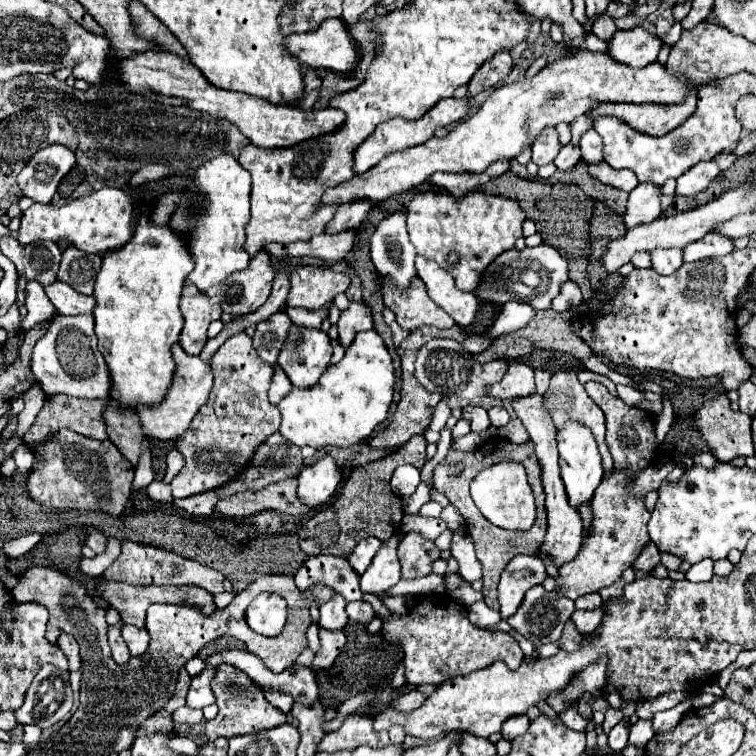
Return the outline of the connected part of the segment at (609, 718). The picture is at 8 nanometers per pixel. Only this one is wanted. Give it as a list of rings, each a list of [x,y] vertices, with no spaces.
[[[622,703],[622,707],[620,709],[608,709],[606,711],[606,719],[604,719],[604,723],[602,723],[602,727],[604,727],[604,733],[610,733],[610,729],[616,725],[616,723],[620,723],[620,719],[624,719],[624,717],[628,717],[632,713],[632,709],[628,709],[628,703]]]

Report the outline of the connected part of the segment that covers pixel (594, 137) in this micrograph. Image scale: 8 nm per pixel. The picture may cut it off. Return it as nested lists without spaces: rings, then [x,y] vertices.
[[[588,129],[580,137],[580,149],[582,149],[582,159],[586,163],[596,163],[602,161],[602,139],[596,133],[596,129]]]

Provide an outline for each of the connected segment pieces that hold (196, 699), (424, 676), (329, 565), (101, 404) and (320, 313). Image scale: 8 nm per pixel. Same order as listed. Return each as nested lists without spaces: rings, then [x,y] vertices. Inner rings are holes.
[[[206,669],[198,677],[192,679],[190,691],[188,691],[188,697],[186,697],[188,707],[202,709],[202,707],[214,703],[214,693],[210,689],[210,681],[214,679],[214,675],[216,675],[216,669]]]
[[[416,595],[412,605],[406,613],[394,613],[382,621],[382,637],[392,645],[400,645],[404,651],[404,667],[406,667],[406,681],[412,685],[440,685],[448,677],[468,675],[476,669],[484,669],[496,661],[503,661],[511,670],[516,670],[522,663],[522,649],[518,641],[508,633],[490,633],[484,631],[468,621],[466,605],[454,601],[448,595]]]
[[[332,555],[308,557],[308,561],[300,567],[300,571],[294,577],[302,593],[308,591],[312,585],[326,585],[336,593],[344,595],[346,601],[362,599],[358,579],[360,577],[352,573],[352,569],[348,569],[348,561]]]
[[[50,395],[46,401],[44,401],[44,407],[40,409],[36,421],[30,425],[30,429],[24,433],[22,441],[26,447],[30,449],[40,449],[42,443],[44,443],[44,435],[54,435],[58,433],[62,427],[66,429],[72,429],[84,437],[90,437],[90,439],[100,439],[104,441],[108,435],[106,435],[106,425],[102,421],[102,413],[106,411],[106,407],[110,405],[110,401],[106,399],[79,399],[78,397],[71,397],[68,395]]]
[[[326,303],[324,307],[312,311],[312,309],[304,309],[304,307],[288,307],[286,313],[288,317],[296,323],[296,325],[302,325],[302,327],[310,327],[310,329],[320,329],[322,327],[322,321],[328,317],[328,311],[330,311],[332,303]]]

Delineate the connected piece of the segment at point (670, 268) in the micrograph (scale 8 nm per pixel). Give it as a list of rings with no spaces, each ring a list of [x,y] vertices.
[[[654,249],[650,251],[652,269],[660,275],[672,275],[682,265],[682,249]]]

